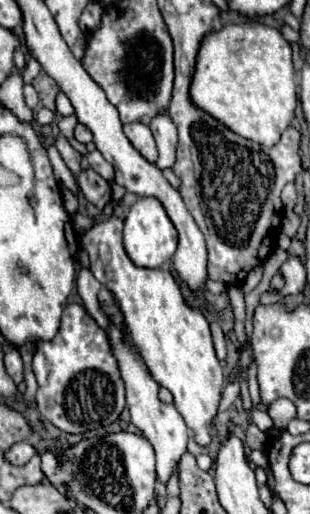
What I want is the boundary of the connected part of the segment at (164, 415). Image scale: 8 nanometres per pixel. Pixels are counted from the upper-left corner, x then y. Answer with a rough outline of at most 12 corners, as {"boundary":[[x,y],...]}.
{"boundary":[[109,320],[131,422],[153,444],[167,482],[187,452],[189,428],[159,400],[139,348]]}

